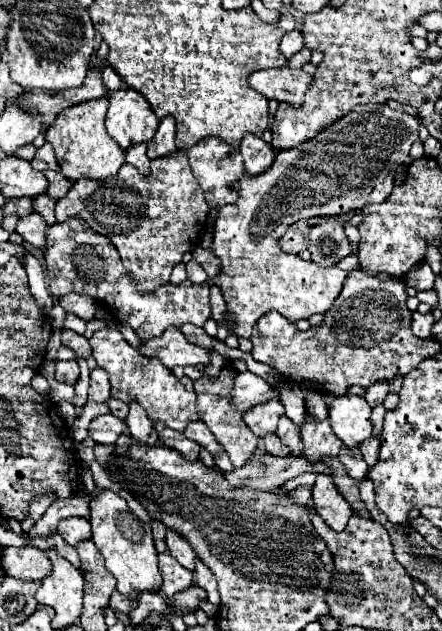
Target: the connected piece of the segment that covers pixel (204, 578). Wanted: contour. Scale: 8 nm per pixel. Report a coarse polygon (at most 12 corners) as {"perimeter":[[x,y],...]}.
{"perimeter":[[197,557],[195,581],[209,595],[211,605],[219,605],[217,581],[211,569]]}

